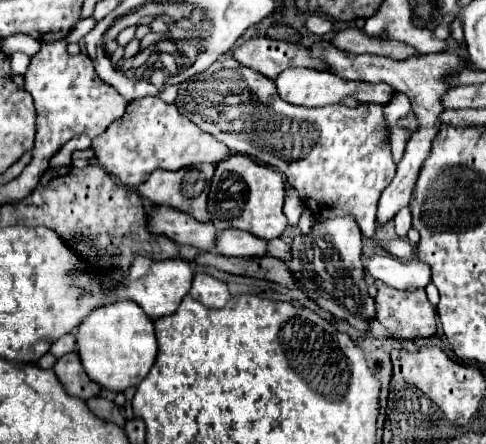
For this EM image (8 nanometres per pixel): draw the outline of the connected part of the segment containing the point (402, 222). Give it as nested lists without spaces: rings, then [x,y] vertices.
[[[402,208],[402,210],[396,214],[394,224],[396,224],[396,234],[398,234],[400,238],[406,238],[408,230],[412,228],[412,214],[410,214],[410,210],[408,210],[408,208]]]

